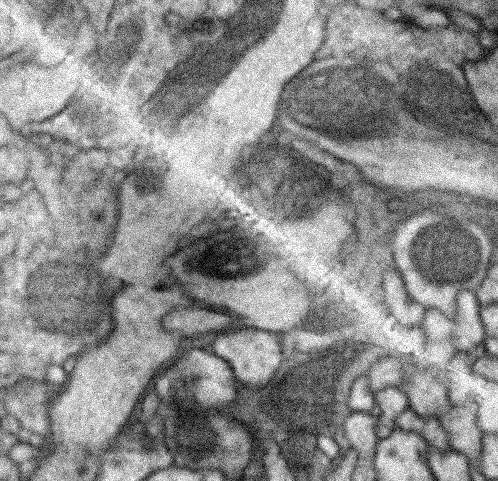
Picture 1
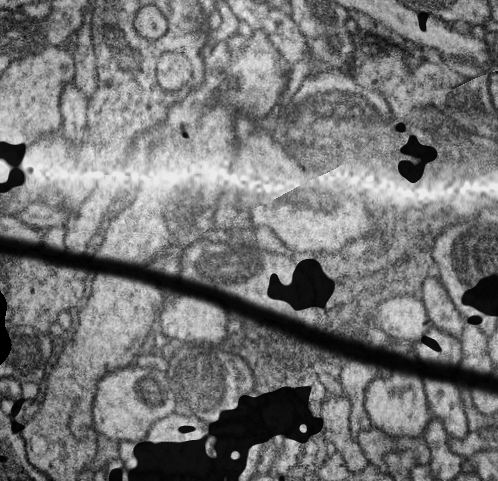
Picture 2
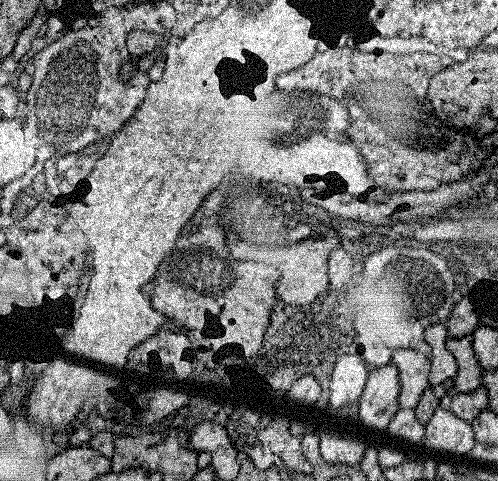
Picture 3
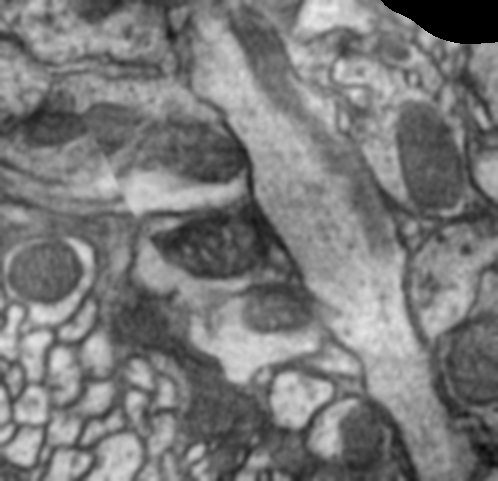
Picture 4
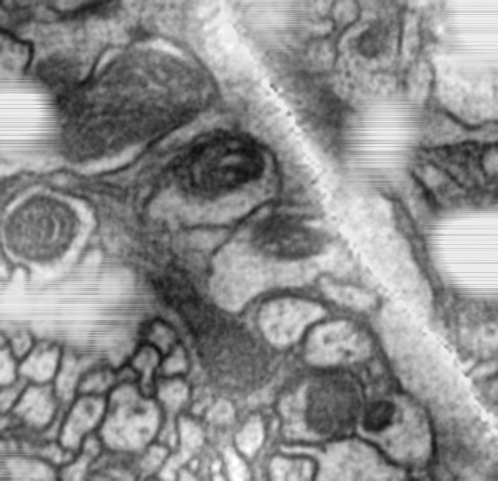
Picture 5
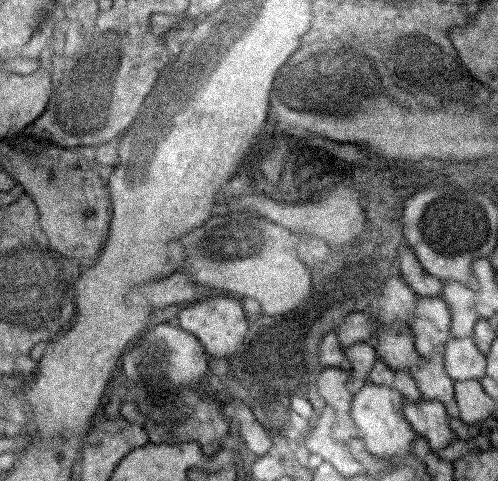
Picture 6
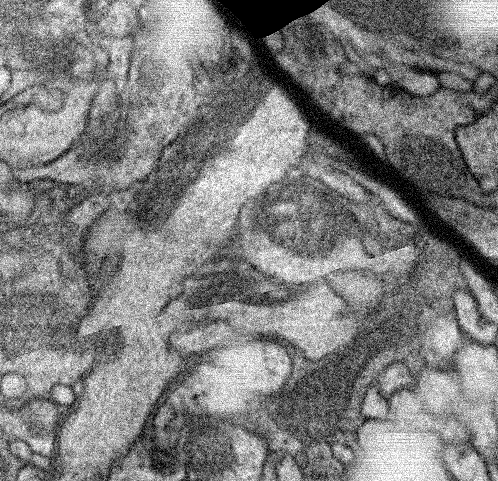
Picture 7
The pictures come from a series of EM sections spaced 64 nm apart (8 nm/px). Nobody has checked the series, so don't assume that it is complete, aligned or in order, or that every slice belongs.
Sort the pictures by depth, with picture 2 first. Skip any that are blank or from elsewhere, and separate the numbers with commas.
2, 5, 7, 1, 6, 4, 3

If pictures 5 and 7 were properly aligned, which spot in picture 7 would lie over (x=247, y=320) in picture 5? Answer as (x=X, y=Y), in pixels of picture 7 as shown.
(x=299, y=365)

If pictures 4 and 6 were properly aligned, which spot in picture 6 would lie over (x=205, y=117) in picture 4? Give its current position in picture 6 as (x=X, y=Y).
(x=312, y=46)

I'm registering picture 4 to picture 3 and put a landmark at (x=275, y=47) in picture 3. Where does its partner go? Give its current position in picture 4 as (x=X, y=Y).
(x=230, y=86)

